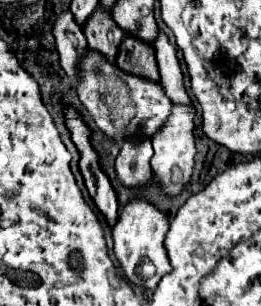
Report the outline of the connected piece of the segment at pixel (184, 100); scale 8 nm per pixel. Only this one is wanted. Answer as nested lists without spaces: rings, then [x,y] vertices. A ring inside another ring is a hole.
[[[159,32],[159,38],[155,40],[155,52],[157,52],[157,64],[161,72],[161,84],[165,84],[165,94],[173,104],[181,106],[193,106],[191,98],[183,86],[183,74],[179,68],[179,60],[175,56],[175,48],[169,44],[167,36]]]

